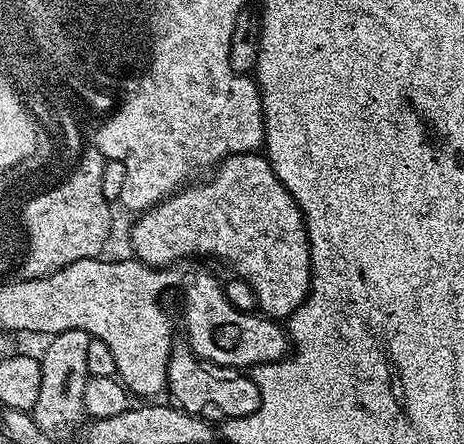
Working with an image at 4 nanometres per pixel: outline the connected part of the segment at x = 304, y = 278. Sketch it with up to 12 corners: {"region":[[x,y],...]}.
{"region":[[228,156],[131,225],[152,268],[217,256],[287,321],[308,227],[268,157]]}

